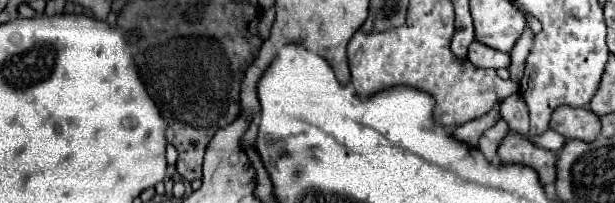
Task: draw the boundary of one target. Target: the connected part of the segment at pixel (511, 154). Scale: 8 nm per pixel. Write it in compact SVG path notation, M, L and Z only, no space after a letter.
M509 131L507 137L501 141L497 155L503 165L527 165L535 169L541 185L555 183L557 153L539 149L533 143L529 143L525 137L515 135L513 131Z

